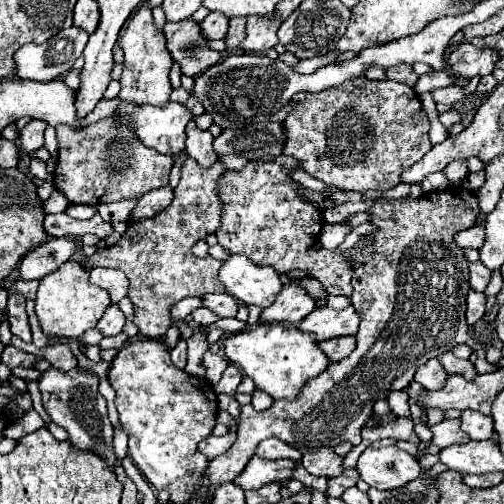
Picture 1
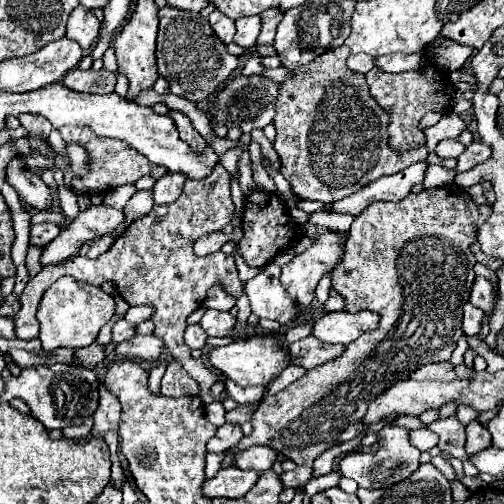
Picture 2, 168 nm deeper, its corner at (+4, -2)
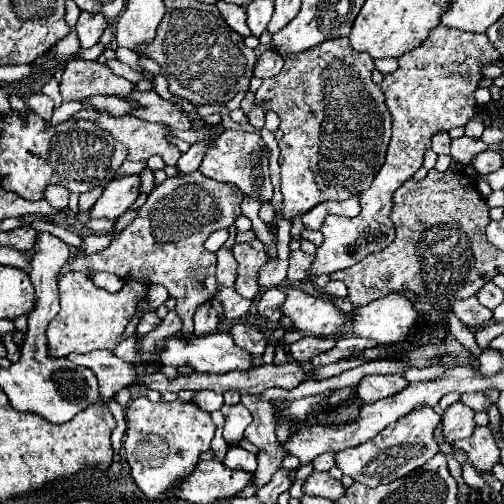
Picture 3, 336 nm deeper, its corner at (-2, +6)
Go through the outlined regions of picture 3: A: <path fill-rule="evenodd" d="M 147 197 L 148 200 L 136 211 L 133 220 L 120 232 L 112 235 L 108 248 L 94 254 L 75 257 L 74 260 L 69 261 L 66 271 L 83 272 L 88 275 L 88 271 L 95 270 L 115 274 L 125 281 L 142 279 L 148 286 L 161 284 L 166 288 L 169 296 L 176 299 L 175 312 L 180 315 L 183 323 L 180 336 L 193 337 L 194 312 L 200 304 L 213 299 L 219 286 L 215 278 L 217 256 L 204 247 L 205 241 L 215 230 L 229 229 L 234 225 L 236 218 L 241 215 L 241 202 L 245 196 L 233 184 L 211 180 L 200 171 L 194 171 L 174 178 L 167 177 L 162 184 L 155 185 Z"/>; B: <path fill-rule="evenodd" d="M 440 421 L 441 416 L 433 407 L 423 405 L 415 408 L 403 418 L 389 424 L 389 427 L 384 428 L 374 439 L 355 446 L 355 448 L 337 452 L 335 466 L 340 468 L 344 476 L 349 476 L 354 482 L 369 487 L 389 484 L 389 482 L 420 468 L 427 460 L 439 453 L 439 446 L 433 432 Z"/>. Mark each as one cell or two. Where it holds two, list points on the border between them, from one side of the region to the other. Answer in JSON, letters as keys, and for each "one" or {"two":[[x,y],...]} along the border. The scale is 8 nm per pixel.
{"A":"one","B":"one"}

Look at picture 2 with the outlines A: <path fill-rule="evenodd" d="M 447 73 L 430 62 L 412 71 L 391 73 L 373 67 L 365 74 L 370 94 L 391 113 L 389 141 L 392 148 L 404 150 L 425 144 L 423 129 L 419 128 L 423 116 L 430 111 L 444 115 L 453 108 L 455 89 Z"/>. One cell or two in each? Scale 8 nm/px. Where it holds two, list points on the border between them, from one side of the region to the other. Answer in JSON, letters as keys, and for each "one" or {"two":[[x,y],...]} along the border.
{"A":"one"}

